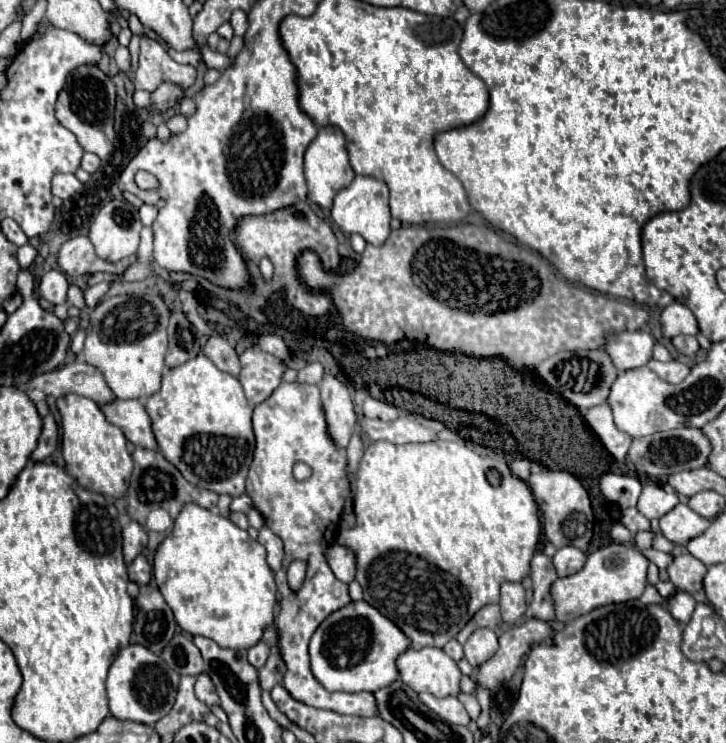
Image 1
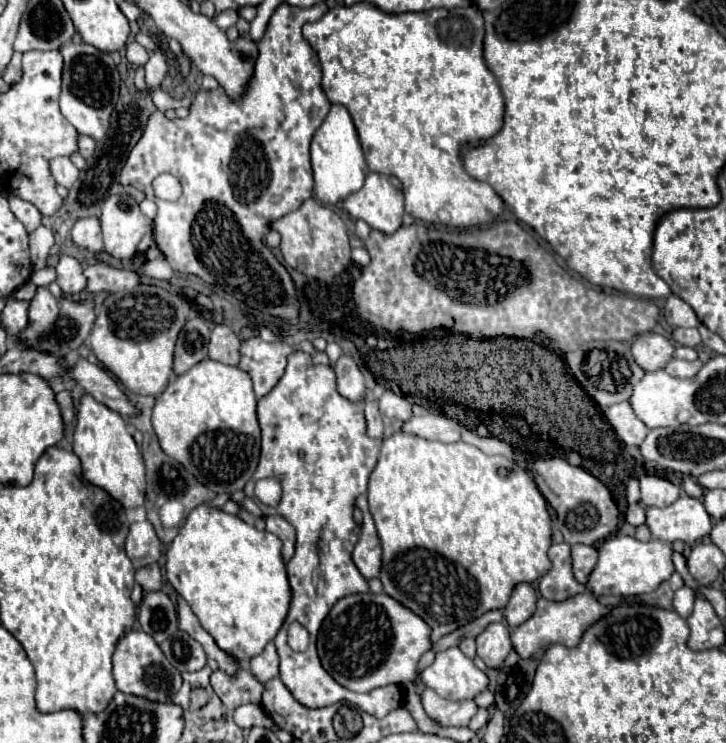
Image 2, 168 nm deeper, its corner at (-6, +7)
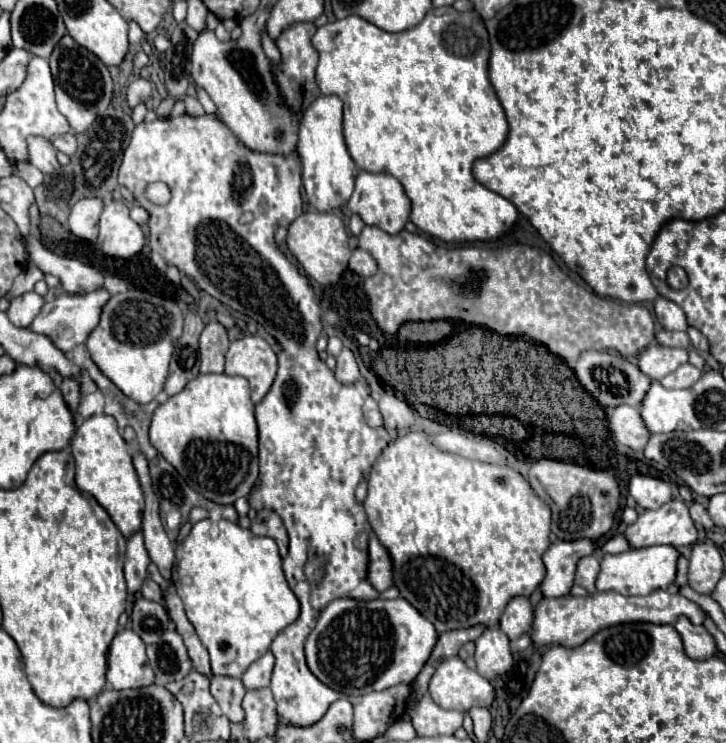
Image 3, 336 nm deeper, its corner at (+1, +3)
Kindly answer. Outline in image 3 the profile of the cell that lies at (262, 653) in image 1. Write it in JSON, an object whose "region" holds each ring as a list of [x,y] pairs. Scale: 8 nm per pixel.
{"region":[[[266,652],[262,658],[258,658],[250,668],[244,672],[242,682],[246,688],[266,688],[270,686],[270,676],[274,668],[274,654]]]}

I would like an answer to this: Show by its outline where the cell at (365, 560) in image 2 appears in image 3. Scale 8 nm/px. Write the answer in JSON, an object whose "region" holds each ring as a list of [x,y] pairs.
{"region":[[[374,534],[370,536],[368,580],[378,592],[384,592],[386,588],[394,586],[394,582],[392,582],[392,558],[390,558],[388,550],[380,544],[380,540]]]}

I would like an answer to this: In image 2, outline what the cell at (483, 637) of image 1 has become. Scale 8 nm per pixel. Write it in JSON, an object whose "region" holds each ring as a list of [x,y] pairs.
{"region":[[[501,622],[487,626],[477,636],[477,656],[489,666],[489,668],[499,668],[507,654],[511,652],[511,640],[509,640],[509,628],[503,626]]]}

